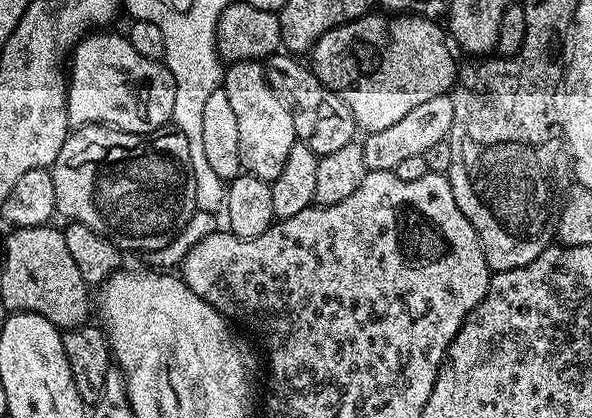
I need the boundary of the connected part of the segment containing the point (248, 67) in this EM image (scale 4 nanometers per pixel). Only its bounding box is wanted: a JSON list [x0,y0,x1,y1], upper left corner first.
[222,59,298,183]

